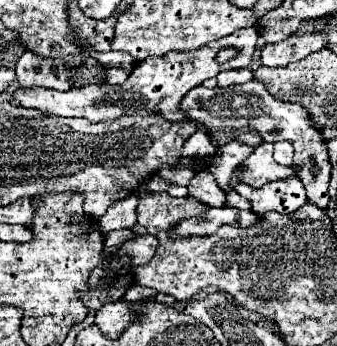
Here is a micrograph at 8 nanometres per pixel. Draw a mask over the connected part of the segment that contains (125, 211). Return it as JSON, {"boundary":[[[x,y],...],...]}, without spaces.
{"boundary":[[[127,195],[123,201],[117,201],[115,207],[109,207],[103,217],[99,217],[99,227],[103,233],[121,229],[121,227],[133,227],[137,223],[137,195]]]}

